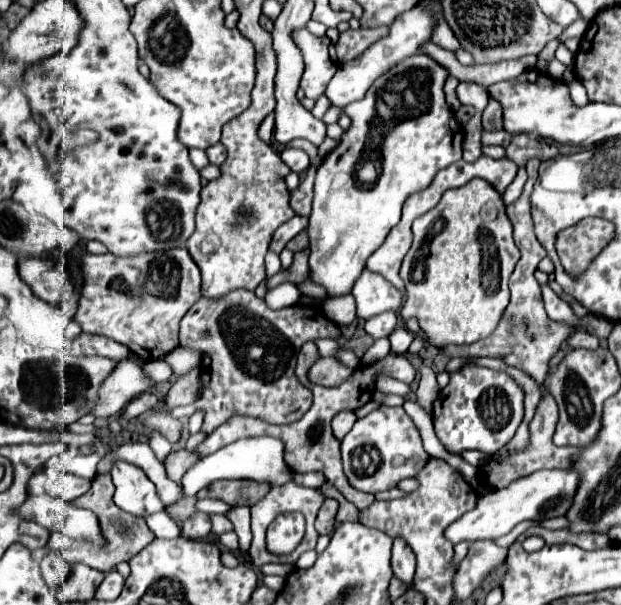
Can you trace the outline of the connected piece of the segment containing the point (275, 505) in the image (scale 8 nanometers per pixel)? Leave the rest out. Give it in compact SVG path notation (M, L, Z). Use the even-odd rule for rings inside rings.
M287 481L287 483L283 483L281 487L273 487L259 503L255 503L255 505L251 507L251 533L253 533L253 539L251 539L251 549L249 549L249 555L251 555L251 559L253 559L253 565L255 565L255 567L261 567L261 565L265 565L265 563L289 563L289 565L295 565L295 561L299 559L299 555L301 555L303 551L315 549L315 543L317 543L319 533L315 531L313 523L315 523L317 511L319 511L319 507L321 507L323 501L325 501L325 497L323 497L323 493L321 493L319 489L309 489L309 487L297 485L297 483L293 483L293 481ZM287 511L299 511L299 513L305 515L305 521L307 521L307 525L305 525L305 537L303 537L303 541L299 543L299 547L297 547L295 551L291 551L291 553L287 553L287 555L275 555L275 553L271 553L271 551L265 547L265 531L267 531L269 523L271 523L279 513L287 513Z

